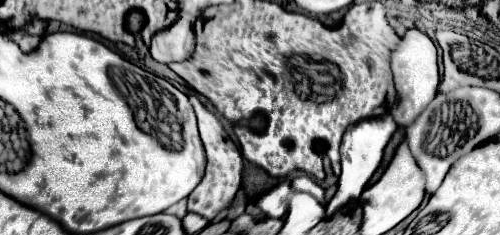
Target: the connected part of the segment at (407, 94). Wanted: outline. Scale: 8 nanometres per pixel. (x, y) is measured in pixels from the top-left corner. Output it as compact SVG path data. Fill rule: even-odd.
M409 29L391 55L391 69L395 77L395 89L397 89L397 105L395 105L395 111L391 111L391 115L395 117L397 125L407 127L411 121L415 121L421 109L425 109L433 101L437 93L439 73L437 73L435 43L419 29Z

